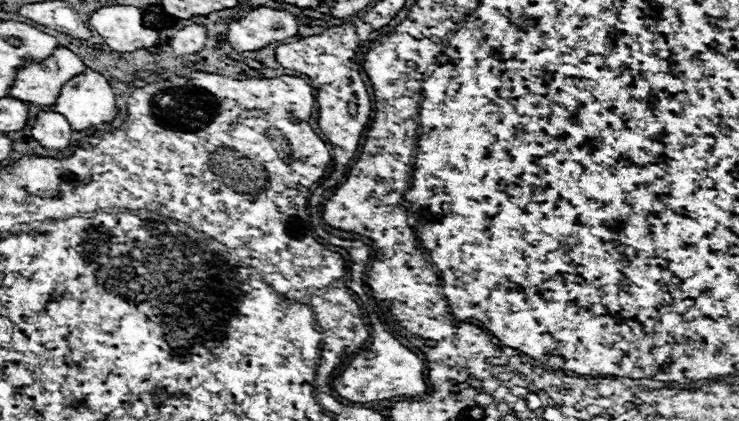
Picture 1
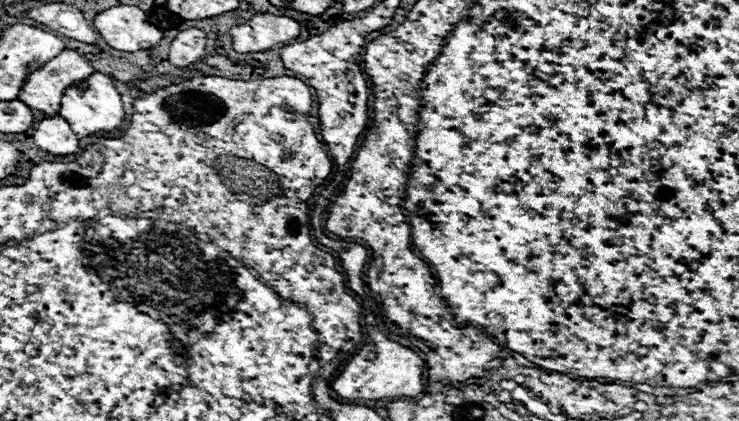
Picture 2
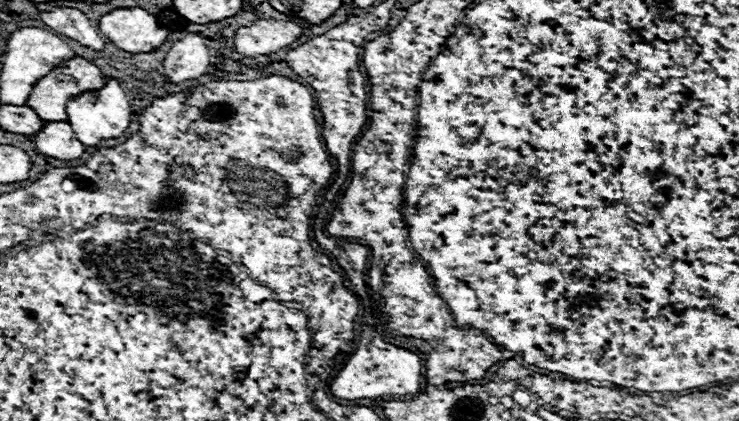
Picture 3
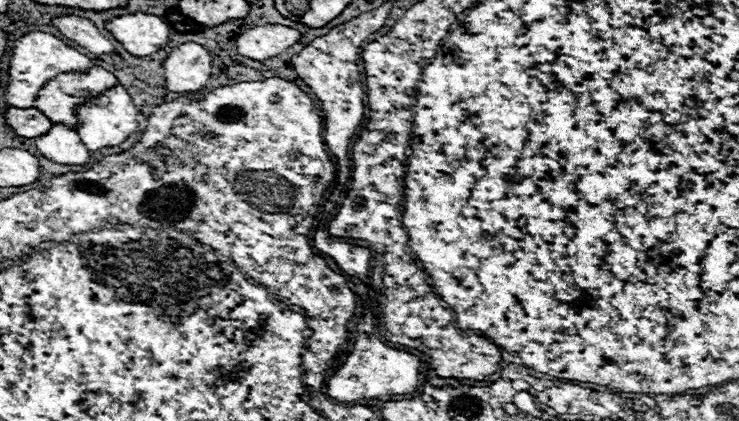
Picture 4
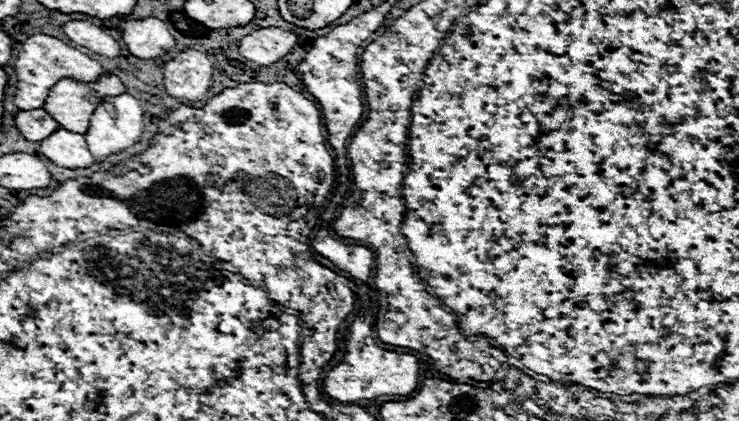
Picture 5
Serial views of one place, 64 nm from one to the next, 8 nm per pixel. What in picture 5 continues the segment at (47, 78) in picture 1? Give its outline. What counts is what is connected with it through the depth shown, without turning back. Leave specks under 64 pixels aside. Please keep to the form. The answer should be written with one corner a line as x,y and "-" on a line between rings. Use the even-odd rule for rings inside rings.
116,76
100,78
94,84
78,84
68,78
52,86
44,110
56,118
66,130
84,134
90,126
90,116
104,98
124,94
126,86

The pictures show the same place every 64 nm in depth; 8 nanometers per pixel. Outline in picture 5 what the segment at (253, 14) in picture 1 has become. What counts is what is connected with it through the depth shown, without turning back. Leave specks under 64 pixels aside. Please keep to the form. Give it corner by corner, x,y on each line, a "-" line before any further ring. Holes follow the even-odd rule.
260,28
244,36
240,42
240,54
256,66
270,66
282,60
296,44
296,34
280,28

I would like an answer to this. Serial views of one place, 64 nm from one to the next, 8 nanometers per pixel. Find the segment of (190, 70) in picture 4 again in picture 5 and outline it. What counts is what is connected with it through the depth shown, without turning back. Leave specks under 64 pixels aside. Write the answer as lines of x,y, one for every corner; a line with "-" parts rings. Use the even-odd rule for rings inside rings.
178,52
164,68
164,88
172,98
200,102
206,98
212,84
212,62
204,52

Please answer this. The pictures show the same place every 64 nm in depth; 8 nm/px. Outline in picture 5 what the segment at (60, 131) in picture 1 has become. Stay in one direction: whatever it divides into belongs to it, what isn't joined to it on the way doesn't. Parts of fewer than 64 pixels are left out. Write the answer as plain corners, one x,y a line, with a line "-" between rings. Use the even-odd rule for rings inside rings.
56,130
56,134
48,136
44,142
40,142
42,154
52,160
60,168
90,168
94,164
94,156
88,150
88,142
82,134
68,132
68,130

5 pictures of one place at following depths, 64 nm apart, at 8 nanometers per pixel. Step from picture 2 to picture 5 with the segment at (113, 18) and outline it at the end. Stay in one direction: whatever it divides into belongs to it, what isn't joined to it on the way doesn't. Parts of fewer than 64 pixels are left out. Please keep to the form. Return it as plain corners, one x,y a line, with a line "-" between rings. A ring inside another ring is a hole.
158,18
122,22
120,30
130,54
142,60
164,56
176,46
176,40
168,34
166,24

